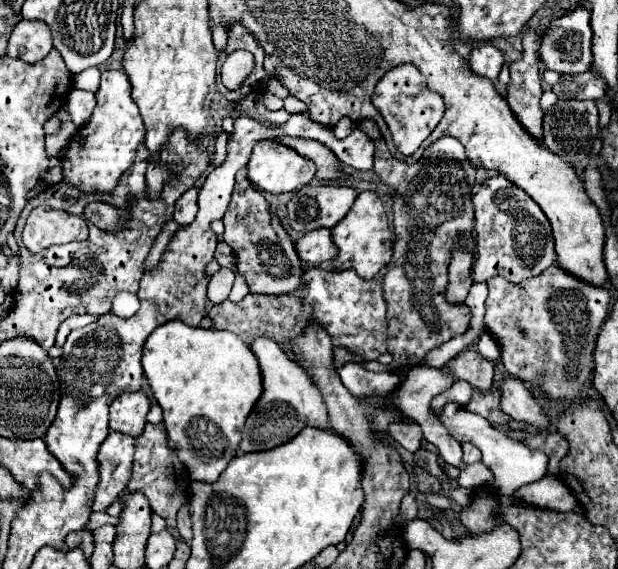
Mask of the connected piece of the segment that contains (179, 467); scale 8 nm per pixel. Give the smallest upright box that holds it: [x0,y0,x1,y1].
[128,424,190,536]

